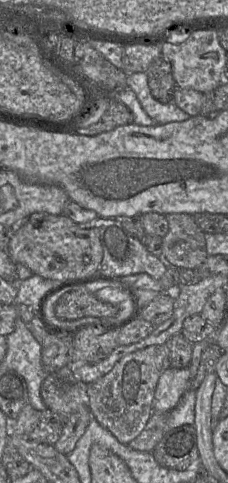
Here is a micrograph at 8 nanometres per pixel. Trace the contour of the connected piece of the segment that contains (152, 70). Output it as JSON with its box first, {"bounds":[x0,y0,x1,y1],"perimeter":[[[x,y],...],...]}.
{"bounds":[146,57,177,103],"perimeter":[[[162,57],[157,58],[150,64],[146,74],[152,96],[162,103],[174,102],[177,86],[171,64]]]}

